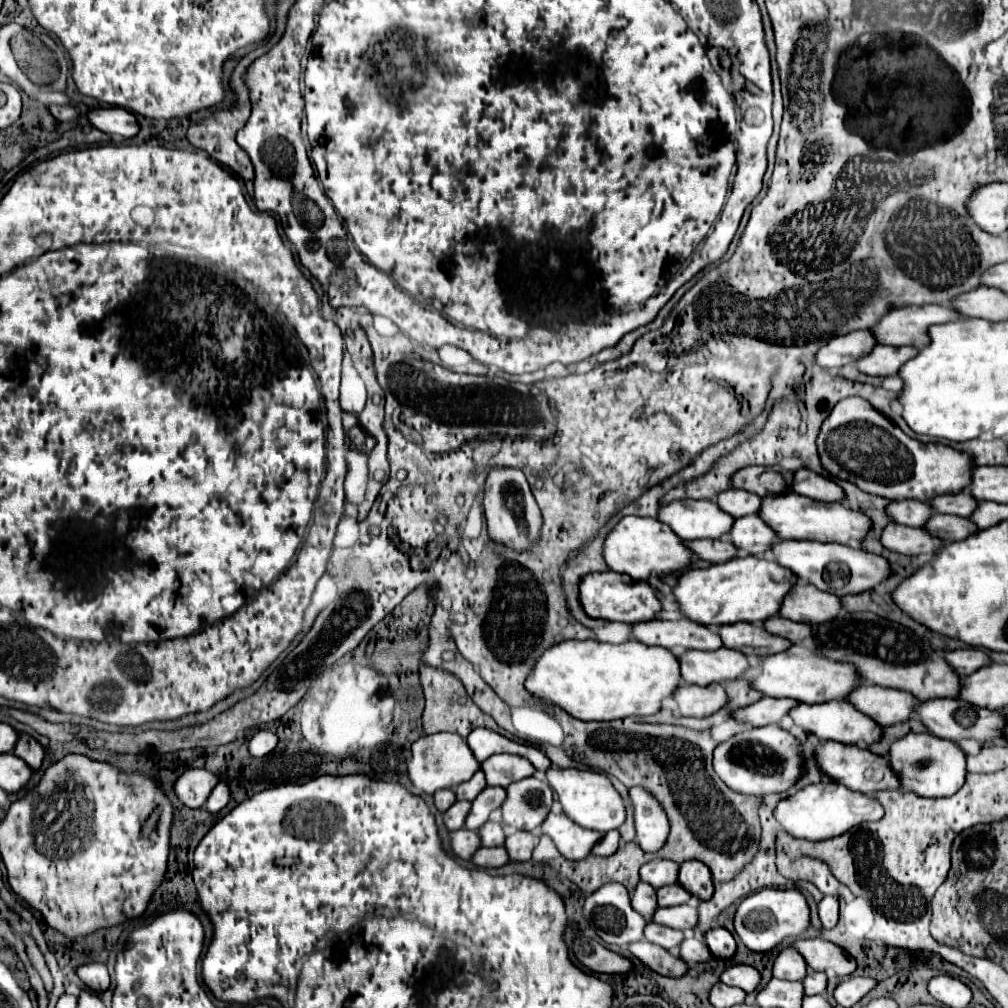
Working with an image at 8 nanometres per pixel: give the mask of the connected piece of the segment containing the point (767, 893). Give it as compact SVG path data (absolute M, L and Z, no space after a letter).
M764 888L756 894L746 896L734 916L734 928L744 946L752 952L768 952L774 946L778 946L784 938L796 938L800 936L810 924L808 916L808 904L804 896L798 890L774 890L774 888Z

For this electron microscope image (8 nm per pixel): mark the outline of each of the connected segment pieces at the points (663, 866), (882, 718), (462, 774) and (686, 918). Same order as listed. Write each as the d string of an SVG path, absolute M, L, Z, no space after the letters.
M652 860L640 868L640 878L652 884L654 888L676 882L676 874L678 874L678 864L672 860Z
M858 684L856 688L852 688L852 692L846 694L846 702L852 704L858 712L870 716L876 724L888 726L910 716L914 698L912 694L904 694L902 690Z
M430 734L418 738L412 744L412 758L408 760L408 778L422 792L434 794L436 790L454 788L460 782L466 782L478 768L480 764L476 762L476 758L472 758L472 752L468 750L464 738L460 738L458 734Z
M692 898L688 904L680 904L680 906L668 906L668 908L658 908L652 914L652 922L668 926L668 928L676 928L676 930L686 930L696 926L696 898Z

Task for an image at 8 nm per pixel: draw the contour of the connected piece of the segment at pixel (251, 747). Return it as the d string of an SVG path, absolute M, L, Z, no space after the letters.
M260 730L260 732L256 732L256 734L250 738L250 742L248 742L248 752L250 752L250 756L254 756L254 758L262 758L262 756L266 756L268 752L274 750L276 742L278 742L278 738L276 738L270 730Z

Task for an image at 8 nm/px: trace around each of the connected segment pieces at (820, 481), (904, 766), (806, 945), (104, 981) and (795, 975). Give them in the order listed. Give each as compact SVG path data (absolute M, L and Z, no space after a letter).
M800 468L792 474L790 490L802 496L808 496L812 500L822 500L822 502L840 502L844 498L842 488L834 480L818 476L806 468Z
M910 732L890 744L888 756L890 756L890 768L900 780L900 788L906 792L914 792L922 798L952 796L964 784L966 776L964 752L954 742L938 738L934 734Z
M824 938L796 940L794 948L802 954L808 968L814 972L832 972L836 976L850 976L856 970L856 962L836 944Z
M90 962L90 964L80 966L78 976L94 992L104 992L110 986L110 974L108 974L106 966L100 962Z
M790 946L790 948L782 948L776 954L772 974L774 978L782 978L782 980L804 980L804 974L808 974L808 968L804 966L804 960L800 958L800 954L796 954L796 950L792 950Z

